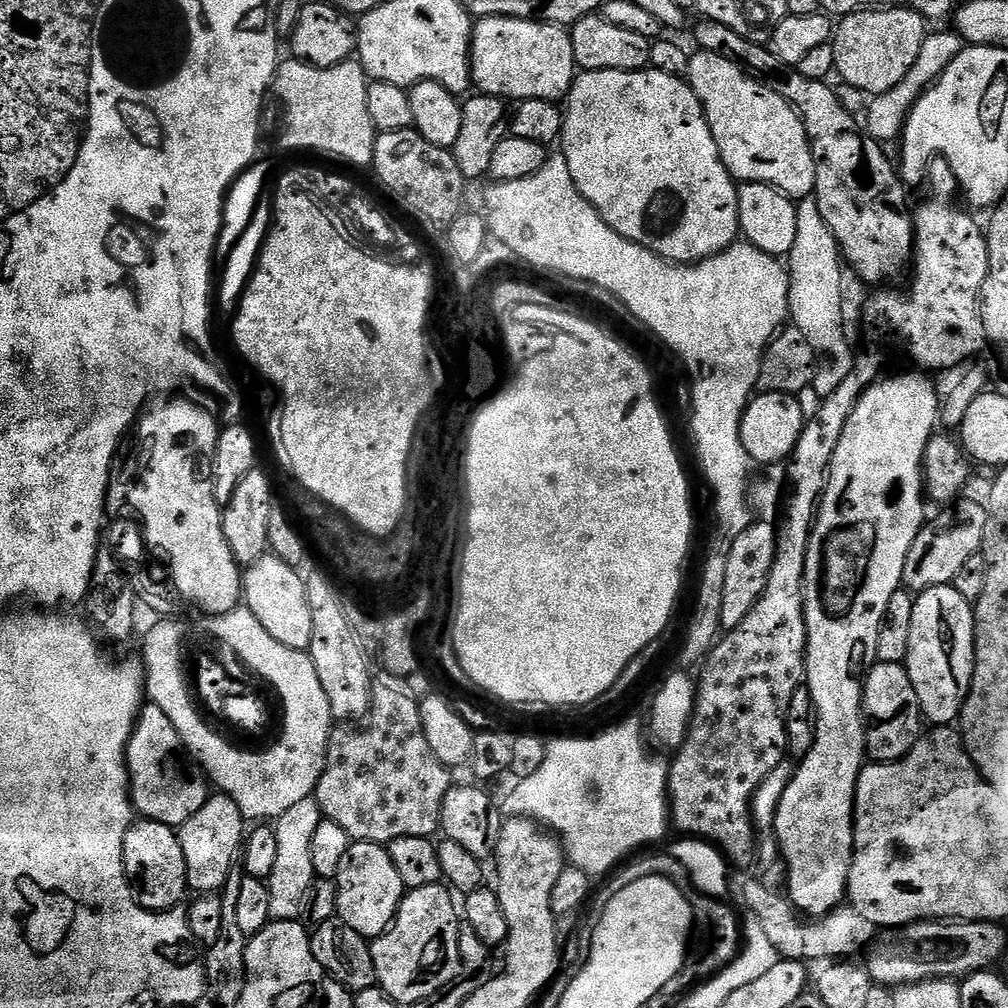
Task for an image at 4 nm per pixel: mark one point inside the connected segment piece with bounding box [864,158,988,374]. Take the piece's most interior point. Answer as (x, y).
(939, 323)

